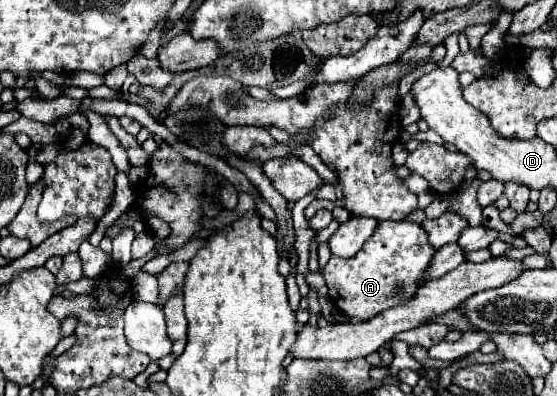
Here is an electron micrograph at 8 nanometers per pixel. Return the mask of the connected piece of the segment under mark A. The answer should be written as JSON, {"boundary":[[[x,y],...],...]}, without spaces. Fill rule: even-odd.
{"boundary":[[[379,222],[373,236],[353,258],[331,256],[323,268],[329,286],[329,298],[335,308],[349,318],[373,318],[379,312],[411,300],[423,284],[425,272],[433,260],[435,248],[427,240],[427,232],[417,222]]]}

